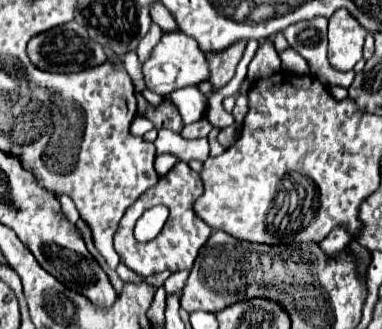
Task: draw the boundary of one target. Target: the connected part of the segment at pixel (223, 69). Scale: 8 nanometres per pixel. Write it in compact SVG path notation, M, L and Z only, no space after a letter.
M238 41L238 45L232 45L230 49L226 49L226 53L210 53L210 57L208 57L210 79L208 81L212 83L212 91L222 89L234 77L236 65L242 59L244 47L246 47L246 43Z

